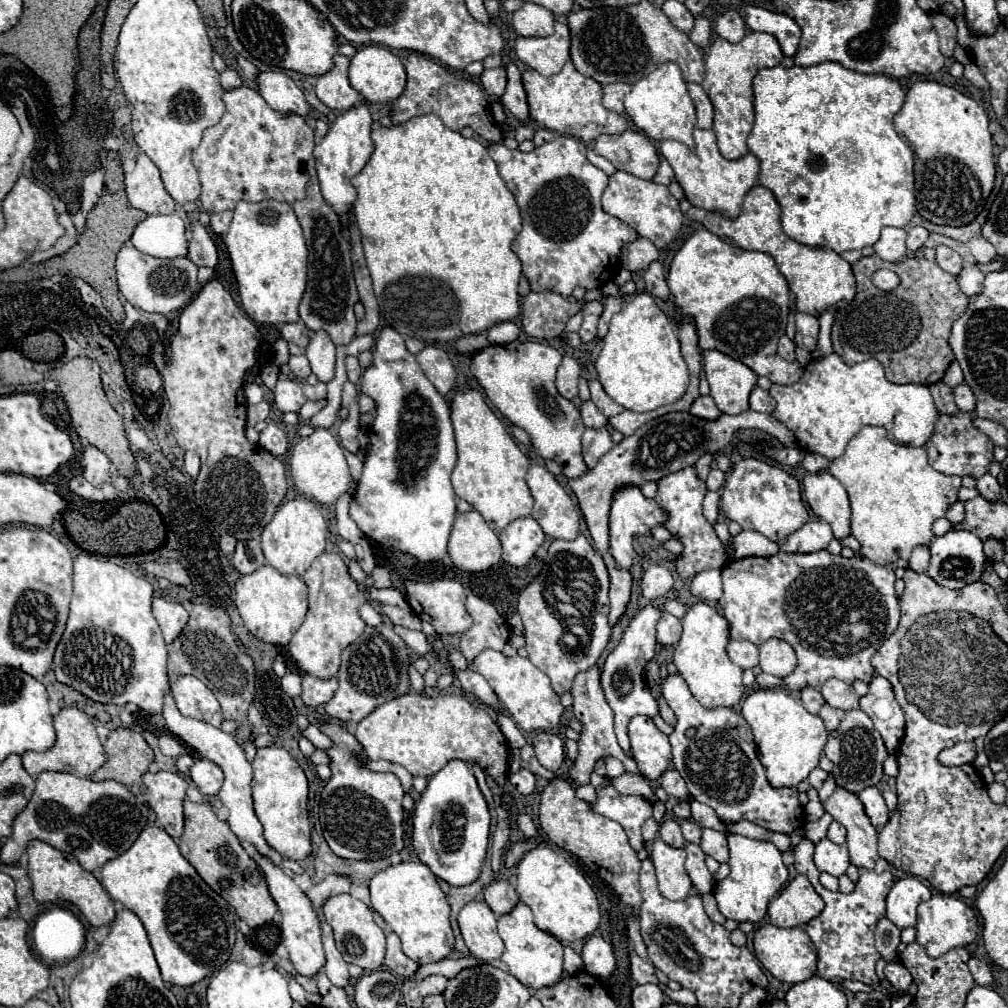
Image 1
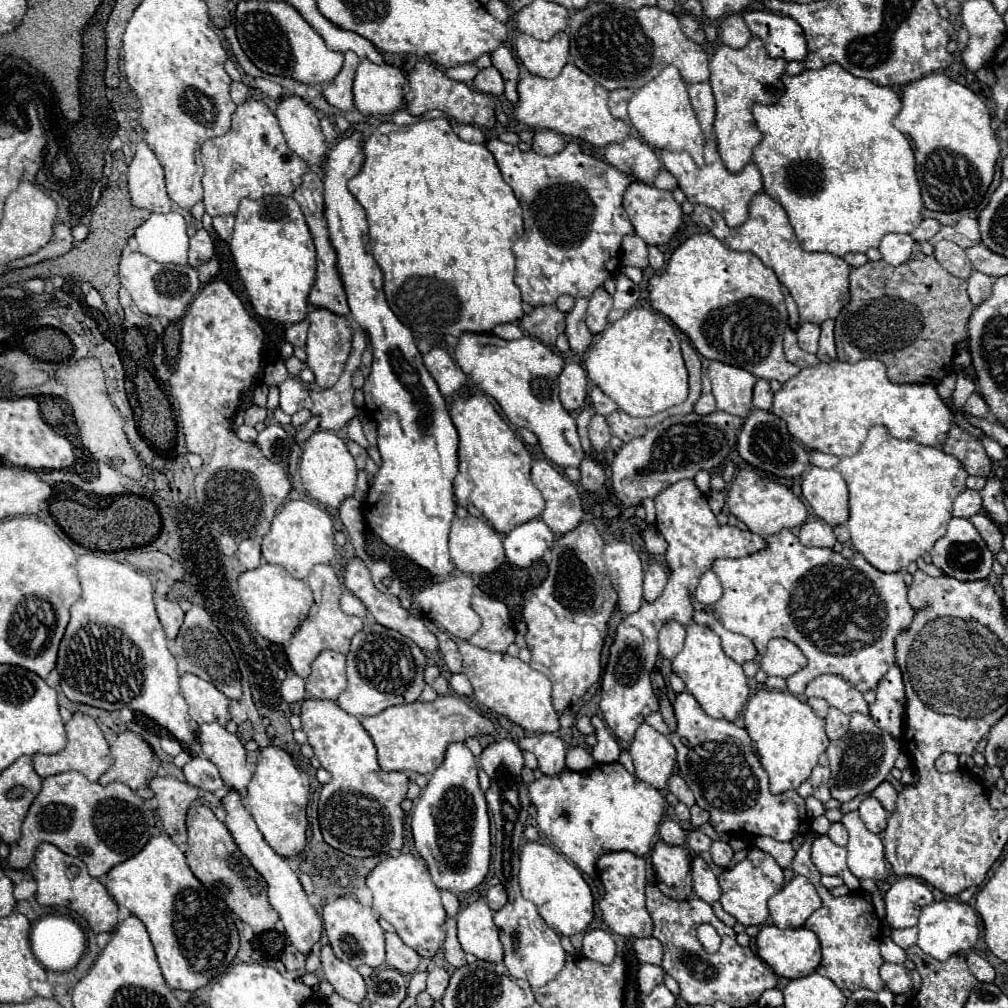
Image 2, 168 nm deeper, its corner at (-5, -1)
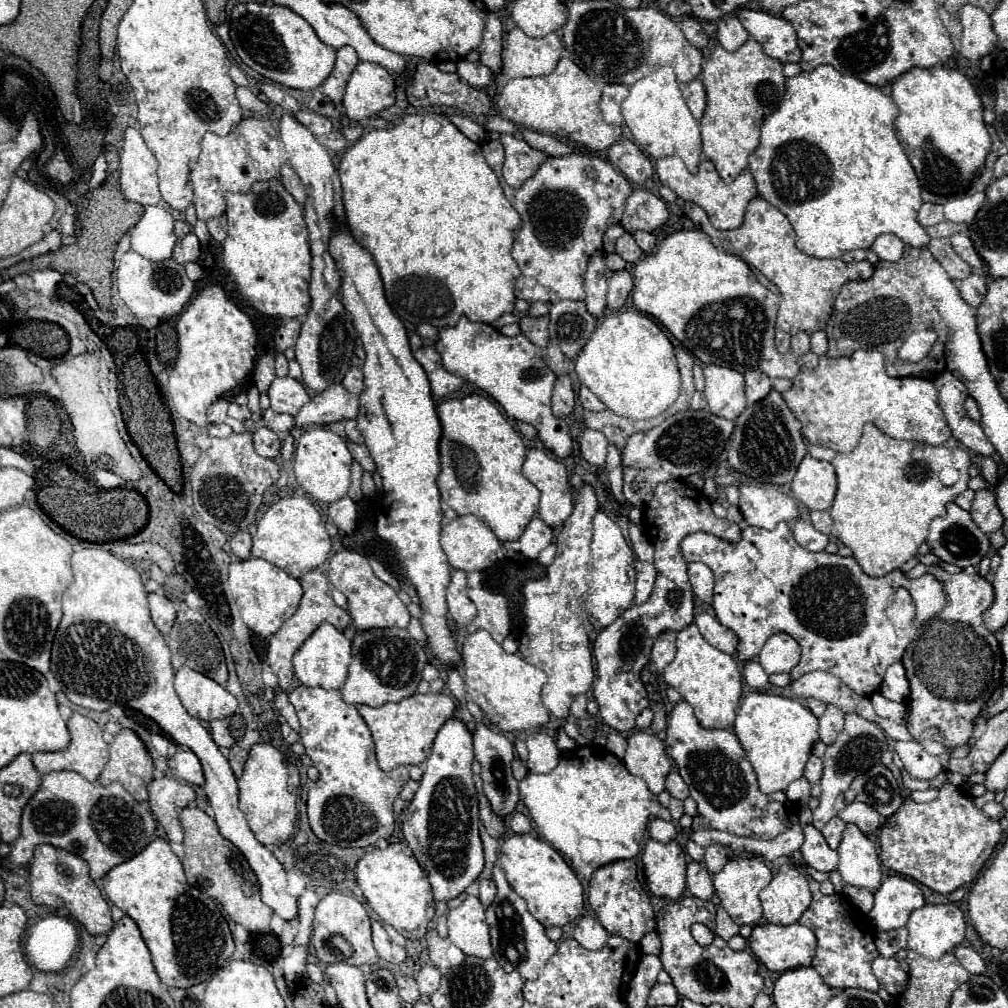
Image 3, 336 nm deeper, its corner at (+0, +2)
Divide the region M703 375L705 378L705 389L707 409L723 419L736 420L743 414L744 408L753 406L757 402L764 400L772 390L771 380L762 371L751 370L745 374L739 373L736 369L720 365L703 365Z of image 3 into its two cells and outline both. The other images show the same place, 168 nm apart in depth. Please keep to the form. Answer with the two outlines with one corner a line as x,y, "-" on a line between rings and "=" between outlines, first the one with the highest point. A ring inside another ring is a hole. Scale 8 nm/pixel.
703,365
707,409
723,419
736,420
747,408
745,379
742,373
730,367
=
751,370
743,374
748,405
764,400
772,390
771,380
762,371

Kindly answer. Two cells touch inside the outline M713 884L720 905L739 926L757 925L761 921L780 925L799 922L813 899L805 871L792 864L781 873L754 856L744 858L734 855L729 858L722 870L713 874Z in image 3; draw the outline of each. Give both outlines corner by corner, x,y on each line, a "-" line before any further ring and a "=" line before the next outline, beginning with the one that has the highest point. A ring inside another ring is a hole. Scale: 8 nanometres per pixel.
735,856
729,858
722,870
713,874
715,895
720,898
720,905
724,907
734,923
742,925
757,925
764,921
762,904
759,898
761,889
771,883
776,871
771,865
764,863
757,857
744,858
=
795,864
782,873
776,871
771,883
761,889
759,898
764,921
780,925
799,922
813,899
807,873

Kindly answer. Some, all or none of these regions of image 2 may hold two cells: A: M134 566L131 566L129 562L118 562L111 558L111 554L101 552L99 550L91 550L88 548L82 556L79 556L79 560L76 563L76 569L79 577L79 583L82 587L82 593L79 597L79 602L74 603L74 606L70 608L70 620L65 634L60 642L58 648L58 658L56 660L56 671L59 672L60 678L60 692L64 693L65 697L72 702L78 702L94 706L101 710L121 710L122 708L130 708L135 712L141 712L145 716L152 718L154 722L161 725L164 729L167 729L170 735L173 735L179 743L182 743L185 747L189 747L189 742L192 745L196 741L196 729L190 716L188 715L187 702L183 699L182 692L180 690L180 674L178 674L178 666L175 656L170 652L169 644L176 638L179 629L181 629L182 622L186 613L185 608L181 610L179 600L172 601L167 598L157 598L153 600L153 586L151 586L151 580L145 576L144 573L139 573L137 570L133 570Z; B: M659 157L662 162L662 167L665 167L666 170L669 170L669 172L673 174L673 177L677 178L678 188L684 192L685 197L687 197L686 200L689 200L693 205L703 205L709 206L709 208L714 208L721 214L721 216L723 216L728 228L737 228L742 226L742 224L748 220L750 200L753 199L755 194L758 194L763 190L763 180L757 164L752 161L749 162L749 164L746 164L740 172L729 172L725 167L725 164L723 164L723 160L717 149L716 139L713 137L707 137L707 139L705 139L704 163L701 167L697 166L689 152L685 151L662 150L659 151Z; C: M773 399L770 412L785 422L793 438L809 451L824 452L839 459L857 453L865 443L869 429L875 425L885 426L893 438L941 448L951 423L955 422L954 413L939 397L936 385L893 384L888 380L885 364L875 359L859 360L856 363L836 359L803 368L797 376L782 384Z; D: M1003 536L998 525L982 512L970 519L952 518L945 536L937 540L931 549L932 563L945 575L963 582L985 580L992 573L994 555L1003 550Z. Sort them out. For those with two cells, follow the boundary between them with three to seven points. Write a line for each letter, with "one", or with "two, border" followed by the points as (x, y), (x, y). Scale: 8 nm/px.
A: two, border (154, 603), (159, 623), (169, 642)
B: one
C: one
D: two, border (969, 519), (968, 521), (976, 529), (985, 545), (994, 554)

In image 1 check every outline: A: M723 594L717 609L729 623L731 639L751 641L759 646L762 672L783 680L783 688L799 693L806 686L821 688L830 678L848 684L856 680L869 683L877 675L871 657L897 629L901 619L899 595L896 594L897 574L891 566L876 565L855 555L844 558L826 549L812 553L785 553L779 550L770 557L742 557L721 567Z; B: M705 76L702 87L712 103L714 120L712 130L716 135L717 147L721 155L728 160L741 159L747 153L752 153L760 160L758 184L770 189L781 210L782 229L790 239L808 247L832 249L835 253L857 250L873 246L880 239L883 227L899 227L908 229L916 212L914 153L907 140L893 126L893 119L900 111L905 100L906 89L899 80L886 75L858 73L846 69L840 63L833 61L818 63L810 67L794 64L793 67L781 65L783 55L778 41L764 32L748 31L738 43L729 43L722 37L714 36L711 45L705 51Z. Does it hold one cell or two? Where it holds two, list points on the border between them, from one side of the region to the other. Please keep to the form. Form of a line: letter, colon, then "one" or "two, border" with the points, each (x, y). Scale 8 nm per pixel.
A: two, border (759, 646), (771, 637), (782, 638), (791, 646), (796, 656), (796, 664), (783, 680)
B: two, border (780, 65), (763, 66), (752, 79), (754, 117), (751, 130), (746, 137), (749, 151)

